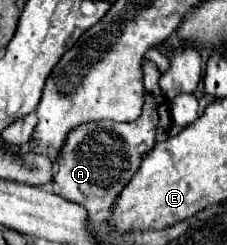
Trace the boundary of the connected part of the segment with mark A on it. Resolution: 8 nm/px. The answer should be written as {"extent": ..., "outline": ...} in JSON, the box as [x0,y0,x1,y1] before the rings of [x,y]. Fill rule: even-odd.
{"extent":[52,61,172,217],"outline":[[[144,61],[142,71],[144,71],[144,109],[136,121],[132,123],[104,121],[98,125],[88,123],[74,129],[64,143],[58,161],[60,169],[52,181],[52,193],[66,197],[68,201],[74,201],[78,205],[84,205],[88,217],[112,207],[118,193],[136,173],[140,165],[140,157],[154,147],[156,135],[168,131],[172,125],[170,105],[158,87],[158,79],[160,79],[158,67],[152,61]]]}

